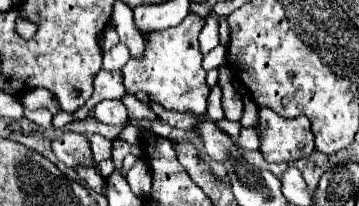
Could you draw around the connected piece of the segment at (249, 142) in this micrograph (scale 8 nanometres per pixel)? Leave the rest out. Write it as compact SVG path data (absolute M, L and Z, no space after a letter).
M242 128L238 138L238 145L246 150L258 150L260 146L259 134L253 128Z

